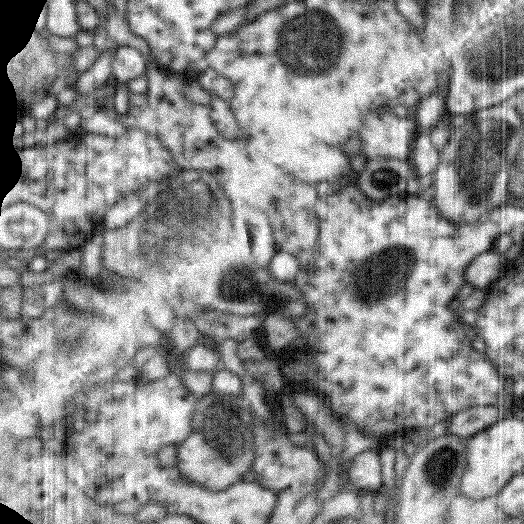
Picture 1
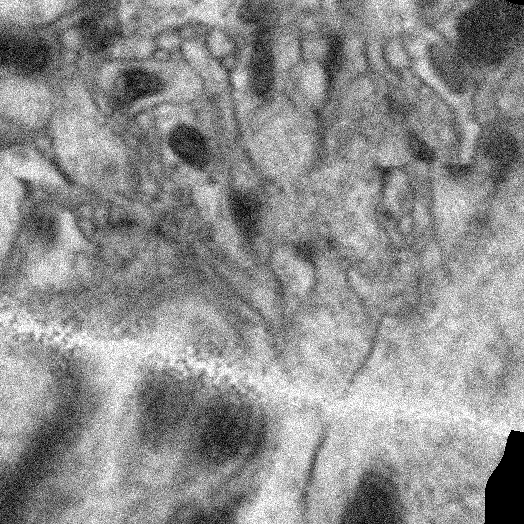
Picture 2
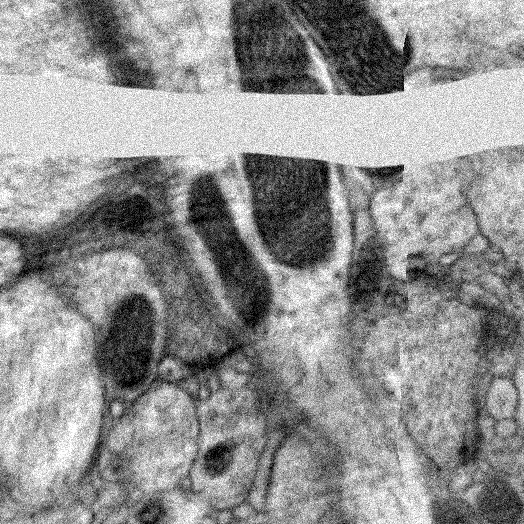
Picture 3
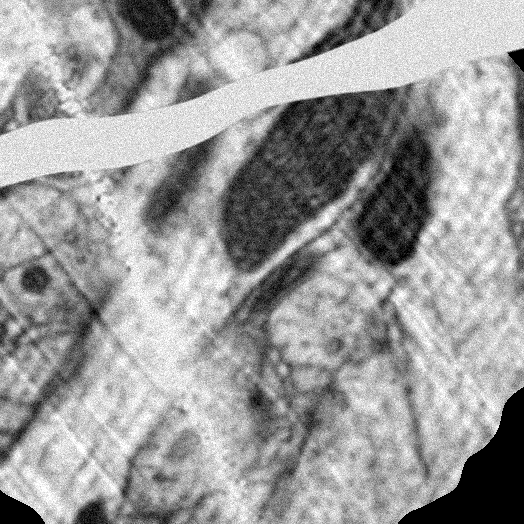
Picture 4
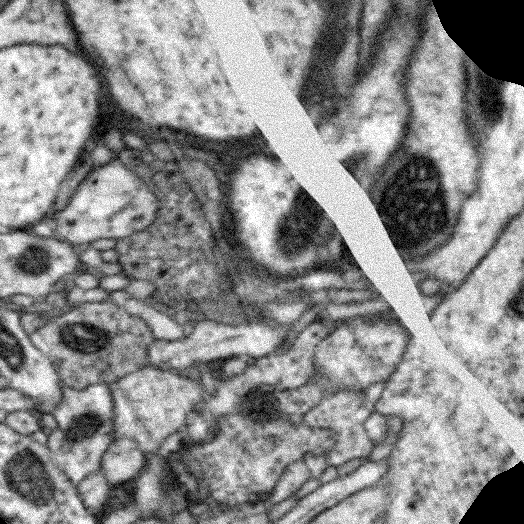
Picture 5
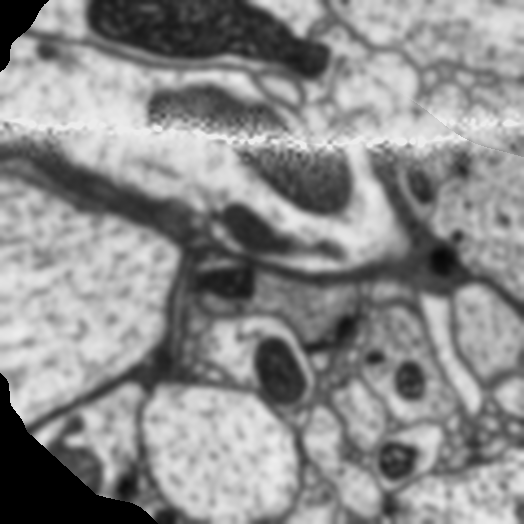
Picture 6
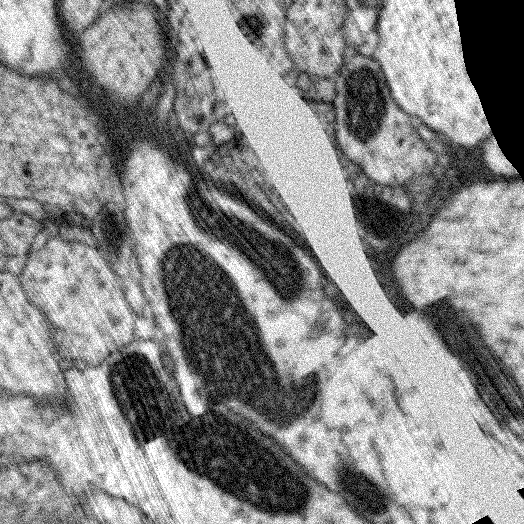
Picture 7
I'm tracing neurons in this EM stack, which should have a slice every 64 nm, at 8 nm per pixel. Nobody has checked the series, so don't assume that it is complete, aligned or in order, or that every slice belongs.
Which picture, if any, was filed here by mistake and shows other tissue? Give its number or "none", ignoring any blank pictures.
1

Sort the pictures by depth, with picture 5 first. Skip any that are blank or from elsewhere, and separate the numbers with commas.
5, 2, 6, 7, 3, 4

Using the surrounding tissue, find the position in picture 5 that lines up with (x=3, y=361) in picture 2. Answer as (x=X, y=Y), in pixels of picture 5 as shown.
(x=186, y=96)

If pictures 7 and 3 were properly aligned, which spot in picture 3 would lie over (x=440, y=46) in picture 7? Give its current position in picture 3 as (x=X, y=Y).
(x=33, y=393)

